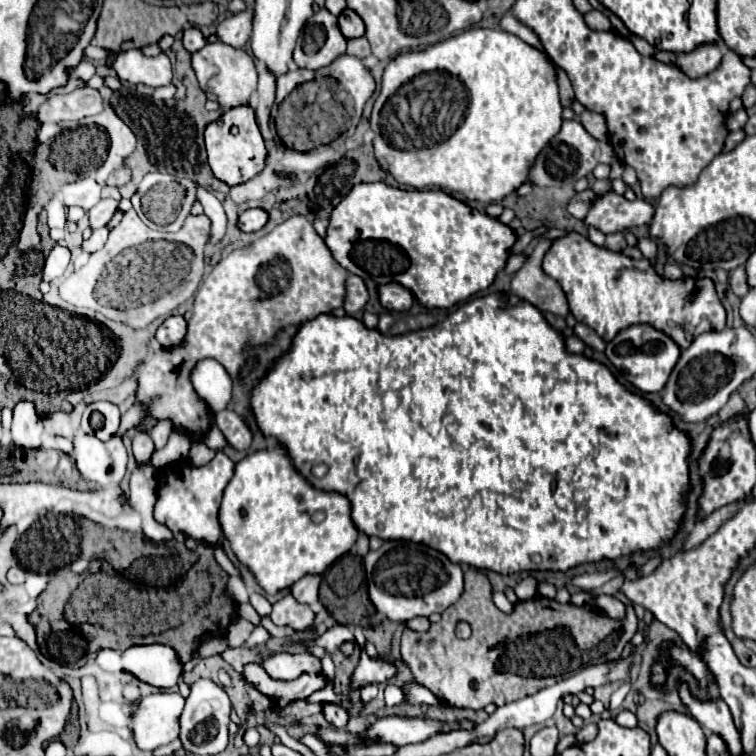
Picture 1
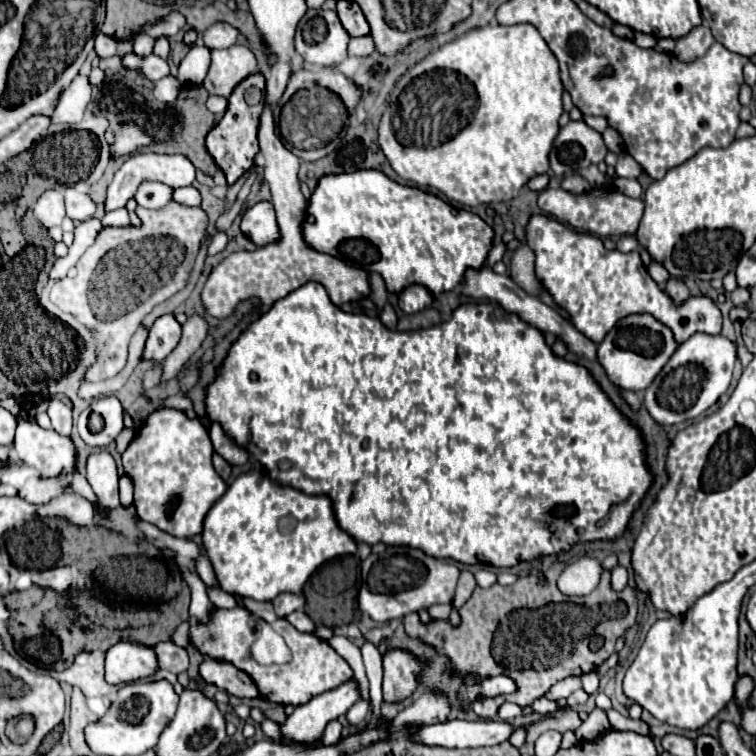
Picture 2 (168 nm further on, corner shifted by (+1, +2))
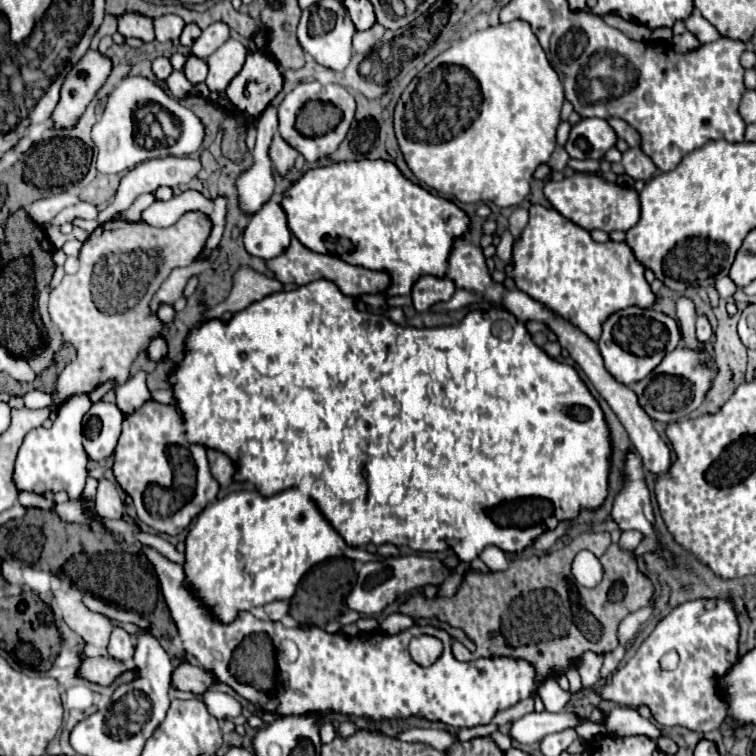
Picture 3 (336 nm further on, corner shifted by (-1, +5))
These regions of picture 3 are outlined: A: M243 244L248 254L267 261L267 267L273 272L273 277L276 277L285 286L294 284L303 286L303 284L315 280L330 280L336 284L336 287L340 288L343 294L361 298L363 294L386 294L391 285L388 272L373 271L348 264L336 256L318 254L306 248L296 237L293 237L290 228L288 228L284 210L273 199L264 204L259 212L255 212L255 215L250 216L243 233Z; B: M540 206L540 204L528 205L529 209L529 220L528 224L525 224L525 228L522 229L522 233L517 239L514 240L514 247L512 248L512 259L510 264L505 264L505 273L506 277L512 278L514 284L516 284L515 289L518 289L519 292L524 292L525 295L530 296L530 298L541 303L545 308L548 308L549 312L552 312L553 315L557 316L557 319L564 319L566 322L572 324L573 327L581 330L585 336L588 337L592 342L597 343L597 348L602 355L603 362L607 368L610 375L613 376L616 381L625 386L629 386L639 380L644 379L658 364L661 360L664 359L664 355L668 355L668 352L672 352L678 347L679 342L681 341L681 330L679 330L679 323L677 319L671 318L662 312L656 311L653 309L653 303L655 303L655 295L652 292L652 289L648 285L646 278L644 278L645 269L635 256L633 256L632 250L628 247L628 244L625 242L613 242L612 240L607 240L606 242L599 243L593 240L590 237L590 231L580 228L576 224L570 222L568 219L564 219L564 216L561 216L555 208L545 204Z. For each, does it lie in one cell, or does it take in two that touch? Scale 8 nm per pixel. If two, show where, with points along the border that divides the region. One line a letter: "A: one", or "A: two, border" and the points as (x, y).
A: two, border (293, 237), (285, 250), (276, 257), (266, 260)
B: two, border (652, 307), (631, 305), (612, 313), (601, 324), (597, 342)

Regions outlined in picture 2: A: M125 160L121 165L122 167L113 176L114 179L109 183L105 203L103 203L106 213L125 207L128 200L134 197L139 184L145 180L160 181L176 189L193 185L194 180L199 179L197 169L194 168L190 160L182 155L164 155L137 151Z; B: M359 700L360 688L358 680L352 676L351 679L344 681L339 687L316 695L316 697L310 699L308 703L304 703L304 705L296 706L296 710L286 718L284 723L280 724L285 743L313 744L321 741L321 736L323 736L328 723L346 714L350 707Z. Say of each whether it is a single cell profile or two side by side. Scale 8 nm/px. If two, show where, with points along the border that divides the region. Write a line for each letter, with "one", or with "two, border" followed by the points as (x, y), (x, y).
A: one
B: one

